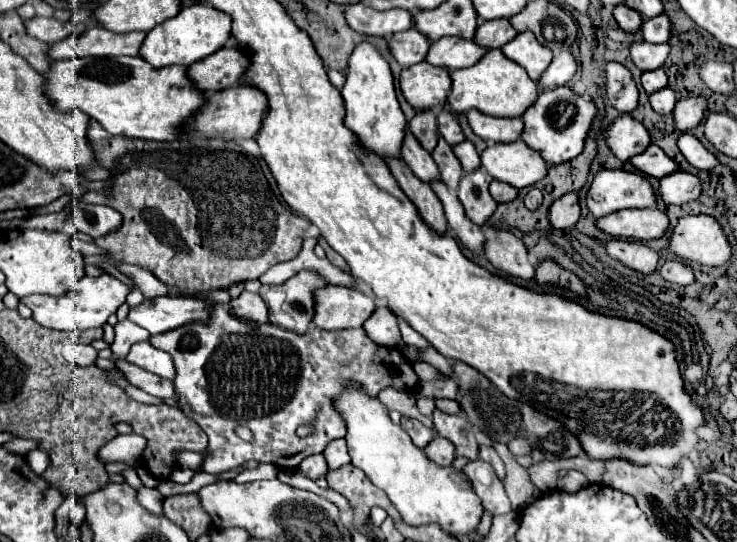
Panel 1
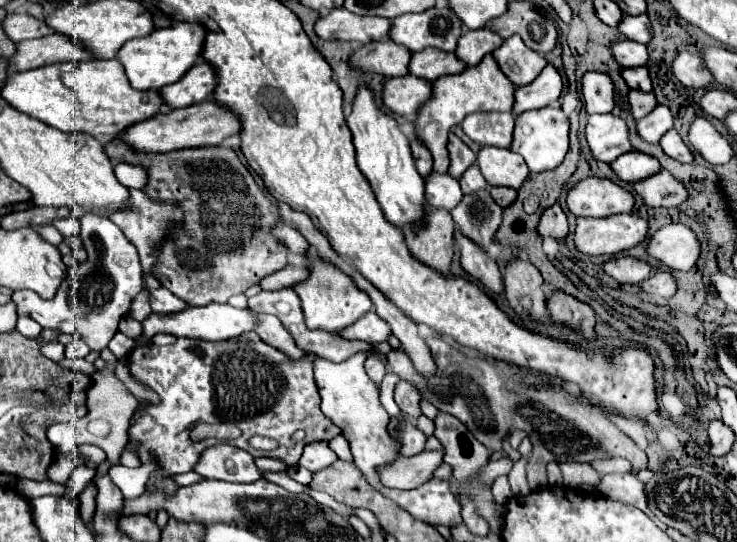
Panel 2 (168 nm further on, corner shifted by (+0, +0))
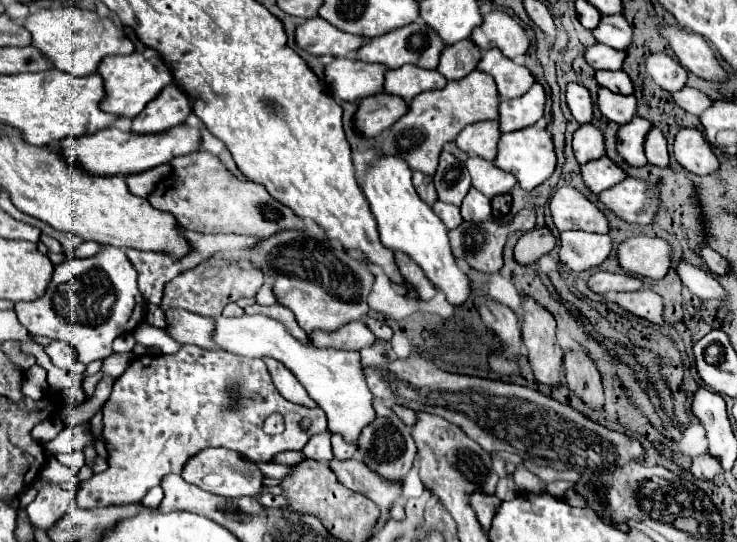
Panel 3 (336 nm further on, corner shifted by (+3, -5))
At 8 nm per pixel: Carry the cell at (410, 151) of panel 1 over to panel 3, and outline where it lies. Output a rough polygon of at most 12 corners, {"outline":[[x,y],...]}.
{"outline":[[442,200],[432,204],[434,214],[452,230],[462,222],[460,208]]}

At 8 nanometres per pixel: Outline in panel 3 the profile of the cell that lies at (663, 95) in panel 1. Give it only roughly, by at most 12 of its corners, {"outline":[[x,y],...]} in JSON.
{"outline":[[600,88],[598,110],[616,124],[636,116],[636,96]]}

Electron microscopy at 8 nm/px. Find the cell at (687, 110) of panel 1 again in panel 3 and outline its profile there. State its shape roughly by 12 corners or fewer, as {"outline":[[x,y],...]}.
{"outline":[[632,118],[620,126],[618,152],[628,164],[644,166],[646,134],[652,124]]}

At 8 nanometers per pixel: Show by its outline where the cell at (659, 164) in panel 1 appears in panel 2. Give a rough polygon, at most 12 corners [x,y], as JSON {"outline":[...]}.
{"outline":[[629,151],[609,163],[621,181],[635,183],[661,169],[659,161]]}

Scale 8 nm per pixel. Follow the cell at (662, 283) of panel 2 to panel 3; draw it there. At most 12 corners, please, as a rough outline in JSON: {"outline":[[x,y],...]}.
{"outline":[[652,290],[616,294],[616,302],[648,322],[664,324],[664,300]]}

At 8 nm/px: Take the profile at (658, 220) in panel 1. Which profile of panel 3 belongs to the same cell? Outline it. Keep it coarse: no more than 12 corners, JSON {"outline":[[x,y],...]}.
{"outline":[[560,234],[560,260],[574,272],[600,266],[608,234]]}

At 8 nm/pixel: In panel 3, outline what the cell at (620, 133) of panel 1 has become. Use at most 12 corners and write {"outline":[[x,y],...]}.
{"outline":[[592,124],[574,132],[574,156],[588,164],[606,156],[604,134]]}

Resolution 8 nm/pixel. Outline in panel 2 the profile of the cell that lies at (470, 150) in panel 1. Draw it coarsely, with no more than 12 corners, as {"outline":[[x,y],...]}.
{"outline":[[477,165],[463,173],[461,191],[477,193],[487,181]]}

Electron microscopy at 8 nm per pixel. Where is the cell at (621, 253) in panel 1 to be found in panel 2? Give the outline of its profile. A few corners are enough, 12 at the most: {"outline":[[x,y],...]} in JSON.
{"outline":[[611,257],[603,271],[619,283],[641,283],[651,267],[633,257]]}

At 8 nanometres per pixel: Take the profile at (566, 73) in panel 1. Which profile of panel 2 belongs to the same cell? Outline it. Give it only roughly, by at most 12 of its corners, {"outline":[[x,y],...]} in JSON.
{"outline":[[547,65],[531,85],[515,89],[513,115],[559,99],[559,71]]}

